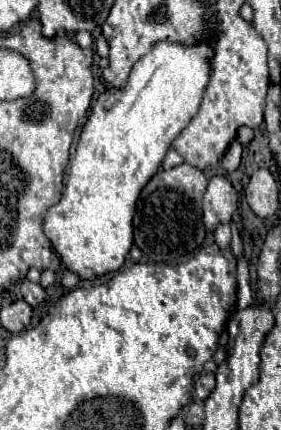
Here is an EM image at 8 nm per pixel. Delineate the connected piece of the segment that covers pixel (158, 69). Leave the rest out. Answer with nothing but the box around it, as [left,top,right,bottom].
[44,35,216,279]

